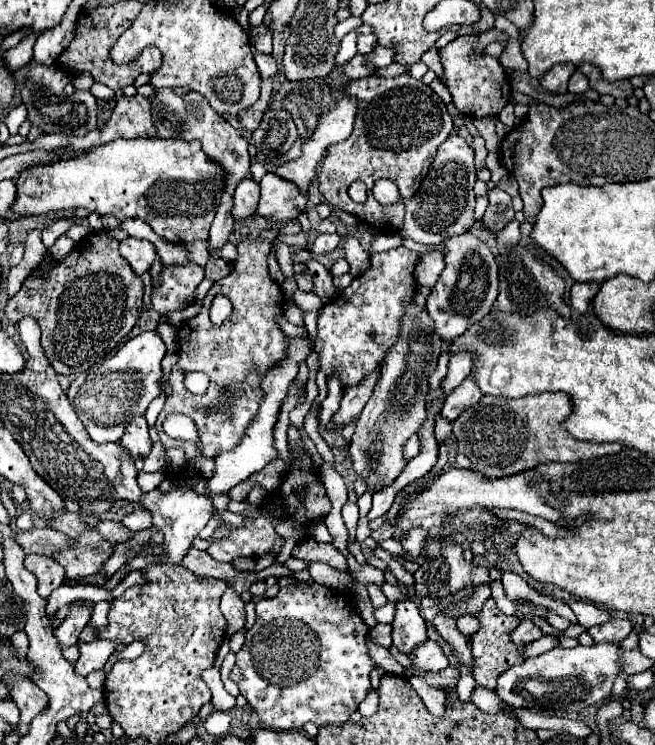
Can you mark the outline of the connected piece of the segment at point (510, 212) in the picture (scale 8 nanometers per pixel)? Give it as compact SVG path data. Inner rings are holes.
M501 188L489 190L487 198L489 198L489 206L487 206L487 210L481 218L481 224L483 224L485 230L489 230L495 236L509 222L513 222L515 210L511 206L511 196L507 192L503 192Z

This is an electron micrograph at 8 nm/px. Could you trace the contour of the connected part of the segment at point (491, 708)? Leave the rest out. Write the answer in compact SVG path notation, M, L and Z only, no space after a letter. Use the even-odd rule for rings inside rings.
M475 688L471 702L473 702L479 710L489 712L489 714L507 708L507 704L505 704L493 690L487 690L487 688Z

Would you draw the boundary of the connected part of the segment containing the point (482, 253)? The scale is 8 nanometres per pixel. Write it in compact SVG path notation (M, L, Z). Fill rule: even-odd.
M471 232L453 236L443 242L445 246L445 270L441 272L435 288L427 298L427 312L435 322L435 332L443 340L455 340L469 326L477 324L495 306L499 294L497 262L485 242Z

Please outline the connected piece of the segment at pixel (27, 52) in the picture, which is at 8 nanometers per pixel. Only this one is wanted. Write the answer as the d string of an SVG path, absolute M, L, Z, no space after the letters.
M37 32L23 38L23 42L11 50L3 50L1 54L1 60L5 60L5 68L13 74L15 70L23 68L25 64L31 62L31 56L33 56L33 44L35 44L35 36L39 36Z

